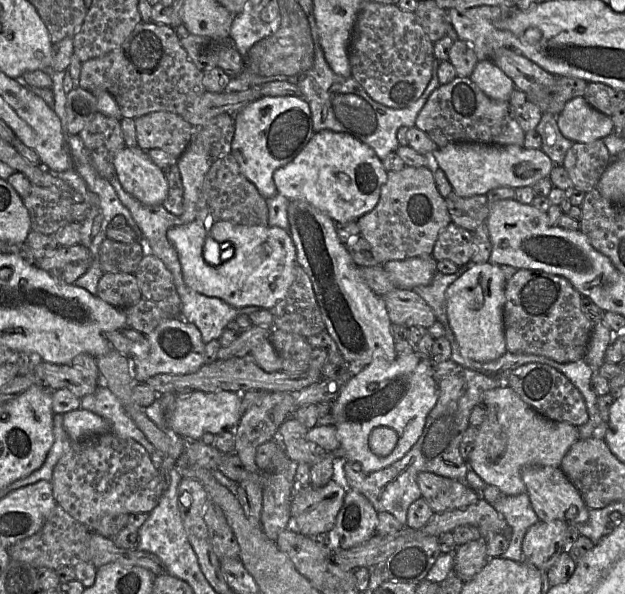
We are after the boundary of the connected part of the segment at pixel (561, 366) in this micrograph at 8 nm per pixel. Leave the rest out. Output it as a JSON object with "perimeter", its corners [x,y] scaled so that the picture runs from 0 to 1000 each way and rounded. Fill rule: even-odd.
{"perimeter":[[[867,599],[867,603],[877,606],[877,614],[901,628],[933,665],[942,705],[934,715],[925,719],[925,729],[928,739],[947,737],[950,722],[963,710],[955,687],[957,667],[947,655],[949,620],[934,604],[912,611],[894,611],[872,599]]]}

